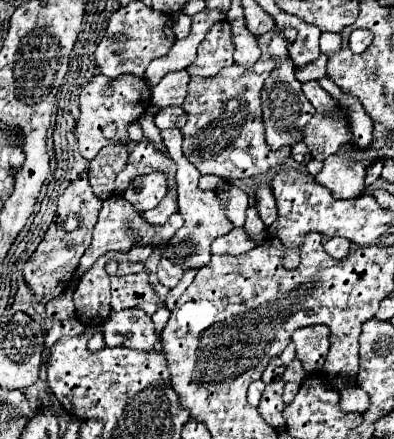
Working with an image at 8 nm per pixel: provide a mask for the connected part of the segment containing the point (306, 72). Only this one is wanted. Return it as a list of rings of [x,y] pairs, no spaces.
[[[321,53],[315,61],[303,65],[301,69],[297,67],[297,69],[295,69],[295,75],[299,75],[299,81],[301,81],[301,83],[303,83],[303,81],[309,81],[309,79],[321,79],[323,75],[326,75],[326,68],[327,55]]]

